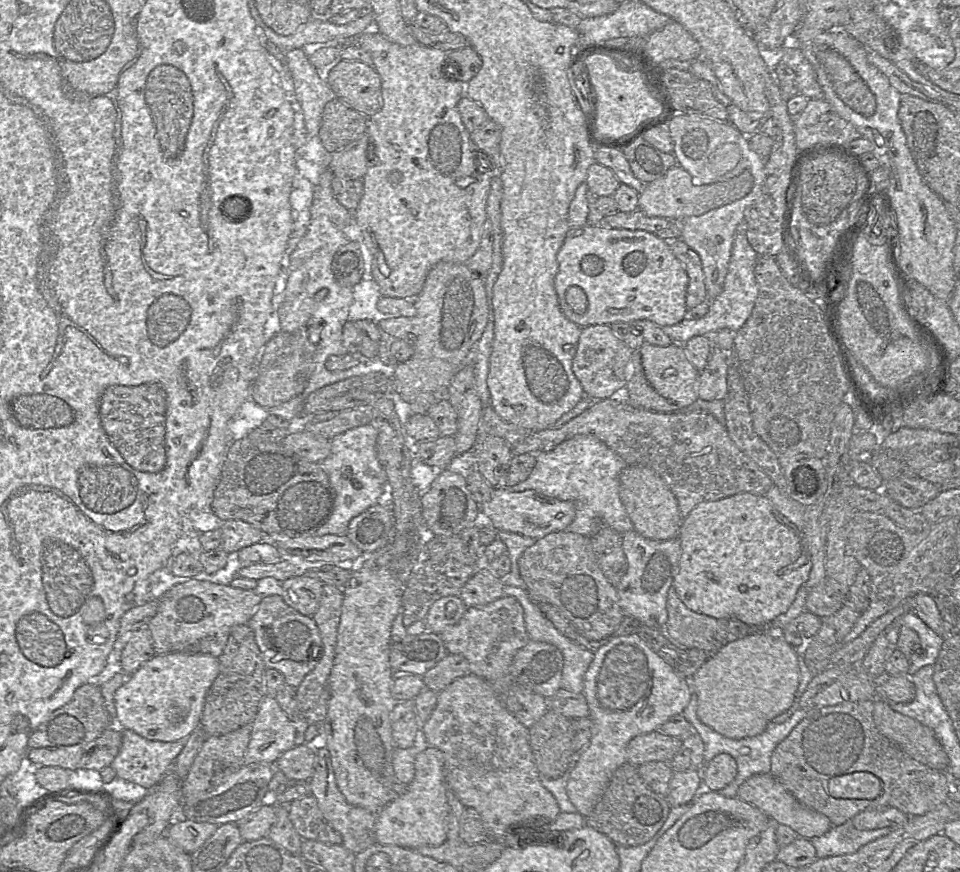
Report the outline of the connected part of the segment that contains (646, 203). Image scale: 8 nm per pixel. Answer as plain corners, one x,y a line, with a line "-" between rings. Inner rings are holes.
746,150
745,159
740,156
737,165
723,179
694,185
692,176
678,164
648,185
639,196
639,208
648,217
661,217
682,221
692,216
701,216
720,204
751,205
760,195
764,181
765,161
753,150

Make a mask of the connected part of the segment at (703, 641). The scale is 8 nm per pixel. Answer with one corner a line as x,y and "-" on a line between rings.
671,586
667,594
667,621
660,628
661,633
674,645
691,649
697,648
705,651
709,655
715,654
723,646
751,635
761,632
767,626
751,627
736,618
716,619
701,613
696,613
688,609
679,599
675,588

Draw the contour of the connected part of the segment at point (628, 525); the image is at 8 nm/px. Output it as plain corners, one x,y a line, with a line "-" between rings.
577,435
558,444
551,451
532,454
536,456
536,465
529,477
523,482
505,489
510,492
534,490
547,497
573,502
575,504
575,517
564,530
566,532
592,537
605,526
611,527
621,535
634,530
634,526
619,496
619,476
628,464
602,441
592,435

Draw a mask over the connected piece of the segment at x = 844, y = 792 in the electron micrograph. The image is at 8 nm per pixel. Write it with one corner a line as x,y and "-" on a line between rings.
853,772
831,778
826,791
834,798
873,800
882,793
882,782
870,772

